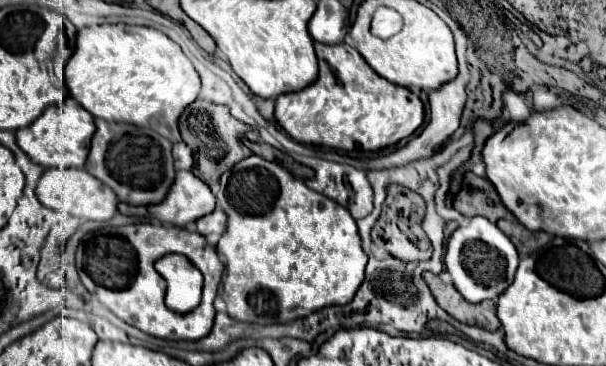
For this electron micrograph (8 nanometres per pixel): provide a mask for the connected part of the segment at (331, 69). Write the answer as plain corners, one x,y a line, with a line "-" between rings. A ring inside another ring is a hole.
315,42
315,52
317,52
317,60
319,60
317,80
311,86
303,88
301,92
281,94
275,104
277,122
297,142
329,146
329,148
343,151
343,153
353,150
377,152
385,146
393,146
399,140
411,136
423,124
425,110
423,110
419,96
403,86
397,86
397,84
381,78
355,48
351,48
349,44
325,46
321,42

